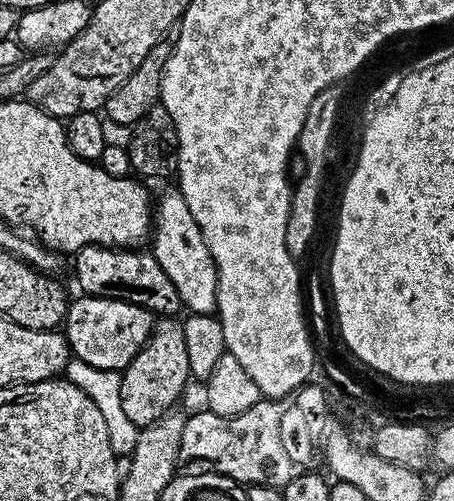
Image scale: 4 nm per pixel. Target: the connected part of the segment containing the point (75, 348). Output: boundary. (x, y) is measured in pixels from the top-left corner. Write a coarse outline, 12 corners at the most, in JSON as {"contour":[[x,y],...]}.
{"contour":[[87,295],[62,326],[71,356],[123,371],[152,337],[154,314]]}

